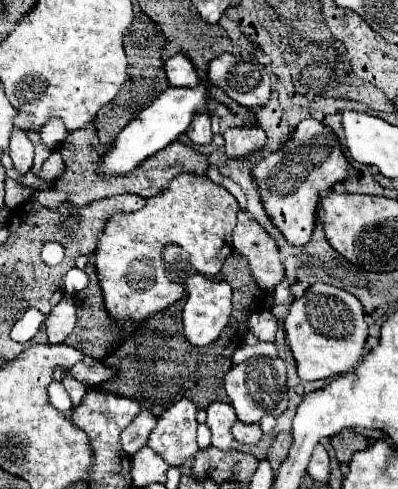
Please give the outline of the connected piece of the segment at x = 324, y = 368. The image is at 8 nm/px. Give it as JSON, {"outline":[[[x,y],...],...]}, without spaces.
{"outline":[[[312,284],[302,298],[292,302],[284,316],[284,332],[296,360],[300,380],[320,380],[352,372],[358,366],[368,338],[368,324],[358,298],[330,284]]]}

